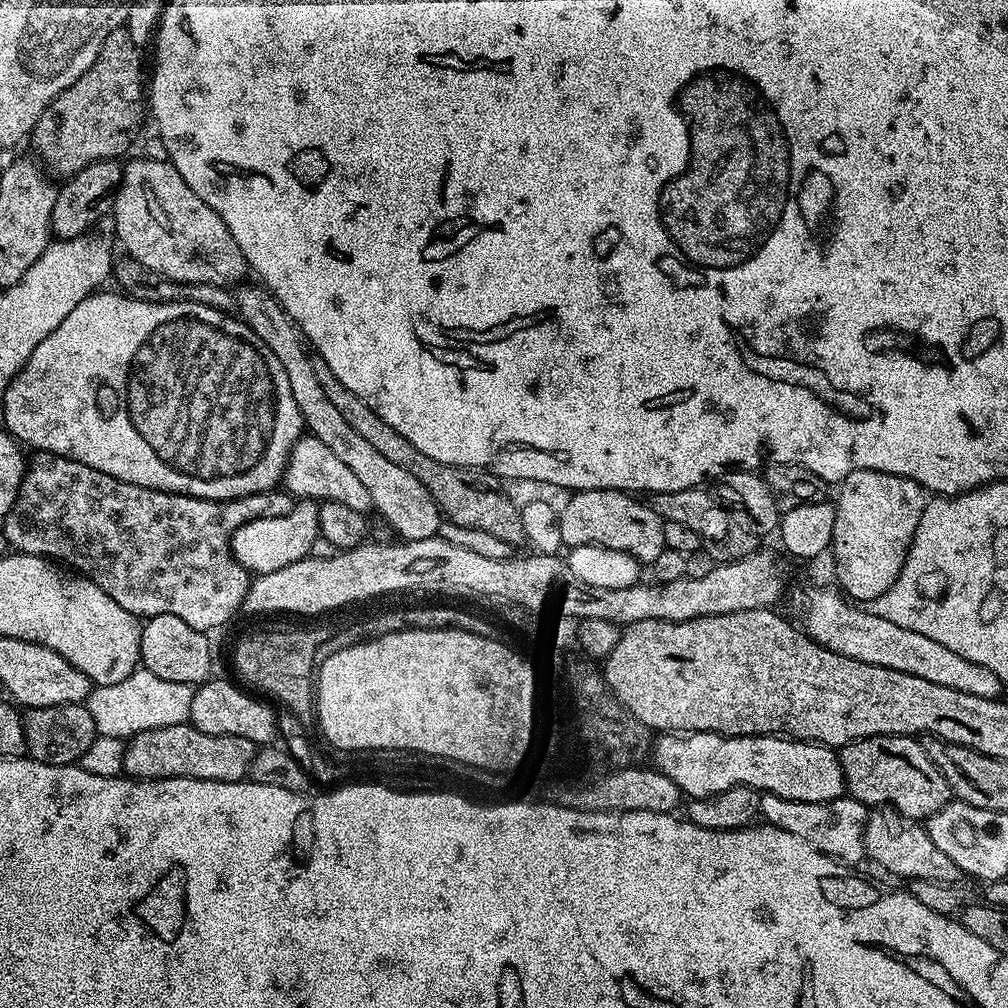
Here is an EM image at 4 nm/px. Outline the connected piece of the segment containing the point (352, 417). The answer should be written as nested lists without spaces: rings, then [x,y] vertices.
[[[312,356],[312,365],[314,374],[318,374],[318,382],[326,393],[326,398],[330,398],[330,402],[338,410],[338,414],[342,414],[342,418],[346,418],[346,422],[350,422],[350,426],[356,433],[361,438],[366,438],[366,442],[370,442],[370,446],[374,446],[374,450],[378,450],[378,454],[390,458],[390,462],[394,462],[394,466],[402,466],[402,470],[414,474],[414,478],[418,478],[418,482],[422,482],[422,486],[426,486],[426,490],[432,495],[436,505],[440,507],[445,521],[474,530],[486,530],[488,533],[494,534],[494,538],[502,538],[502,542],[513,546],[525,543],[520,510],[515,503],[512,505],[502,493],[495,492],[492,488],[479,488],[478,485],[471,484],[464,477],[467,476],[465,469],[434,462],[434,458],[426,458],[426,454],[422,454],[422,450],[410,446],[410,442],[406,442],[406,438],[402,438],[402,434],[398,434],[398,430],[394,430],[394,426],[386,426],[386,422],[382,422],[380,415],[374,410],[370,410],[370,406],[366,406],[366,402],[362,402],[362,398],[358,398],[358,394],[350,394],[350,390],[346,390],[346,386],[342,386],[342,382],[338,382],[338,378],[334,378],[334,370],[330,370],[330,366],[326,366],[326,362],[320,356]]]

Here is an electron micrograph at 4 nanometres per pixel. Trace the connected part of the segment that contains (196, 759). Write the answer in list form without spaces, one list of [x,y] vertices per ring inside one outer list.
[[[190,722],[178,726],[162,726],[131,737],[124,746],[123,775],[133,780],[165,780],[194,778],[214,782],[238,782],[247,777],[258,746],[250,738],[206,734]]]

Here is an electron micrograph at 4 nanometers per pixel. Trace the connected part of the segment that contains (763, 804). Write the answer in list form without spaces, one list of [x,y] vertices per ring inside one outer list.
[[[771,794],[761,795],[760,798],[760,816],[767,823],[774,825],[776,828],[786,830],[797,841],[803,842],[809,849],[817,848],[824,856],[833,856],[836,860],[841,860],[844,864],[856,864],[859,860],[865,859],[864,855],[864,827],[870,815],[869,805],[858,802],[847,794],[831,800],[825,804],[818,802],[798,802],[797,800],[787,800],[781,796]]]

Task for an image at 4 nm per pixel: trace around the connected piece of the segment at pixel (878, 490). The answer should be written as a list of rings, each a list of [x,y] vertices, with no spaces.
[[[854,470],[854,474],[839,481],[838,488],[830,549],[830,557],[836,563],[836,580],[845,597],[871,602],[894,586],[906,562],[914,530],[918,530],[926,492],[910,478],[874,470]]]

